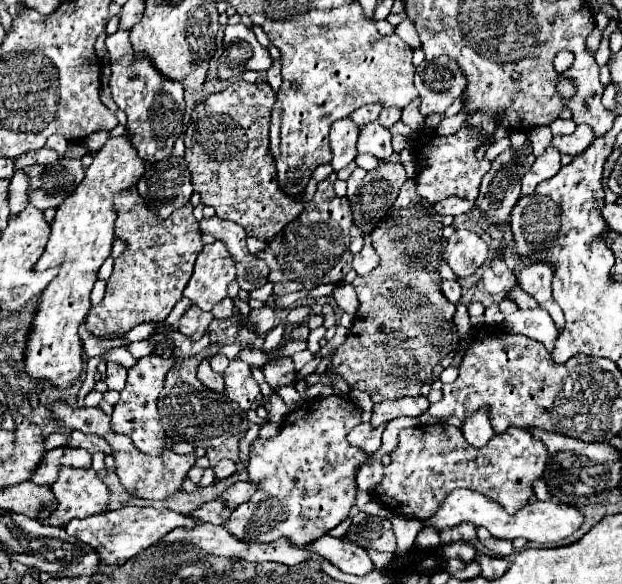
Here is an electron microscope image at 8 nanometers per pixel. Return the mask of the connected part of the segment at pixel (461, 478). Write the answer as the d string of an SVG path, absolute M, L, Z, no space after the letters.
M448 424L406 428L398 436L398 446L392 452L392 464L384 466L384 476L374 488L372 496L388 506L392 514L406 518L430 518L436 506L454 488L468 488L488 498L496 498L514 514L524 508L534 494L534 482L542 476L548 460L546 446L532 438L524 428L510 428L504 434L496 434L488 446L474 448L462 438L460 428Z

